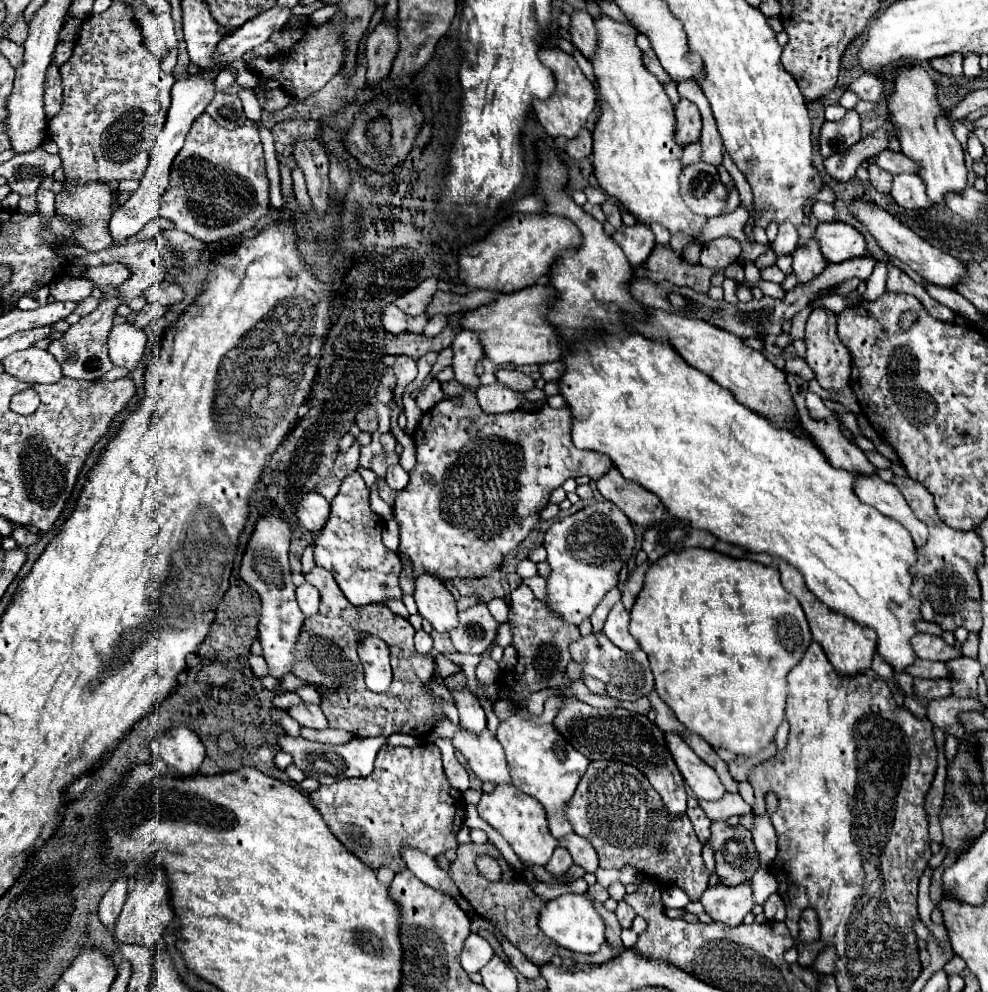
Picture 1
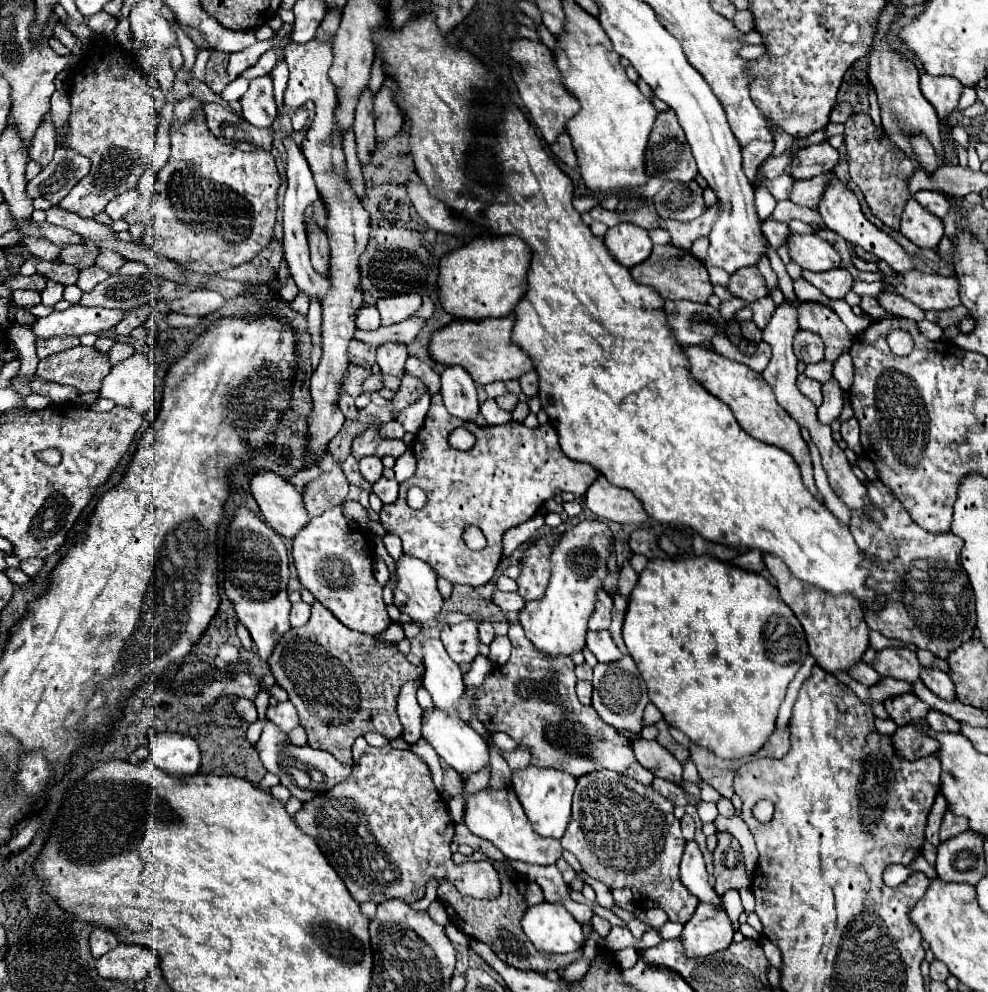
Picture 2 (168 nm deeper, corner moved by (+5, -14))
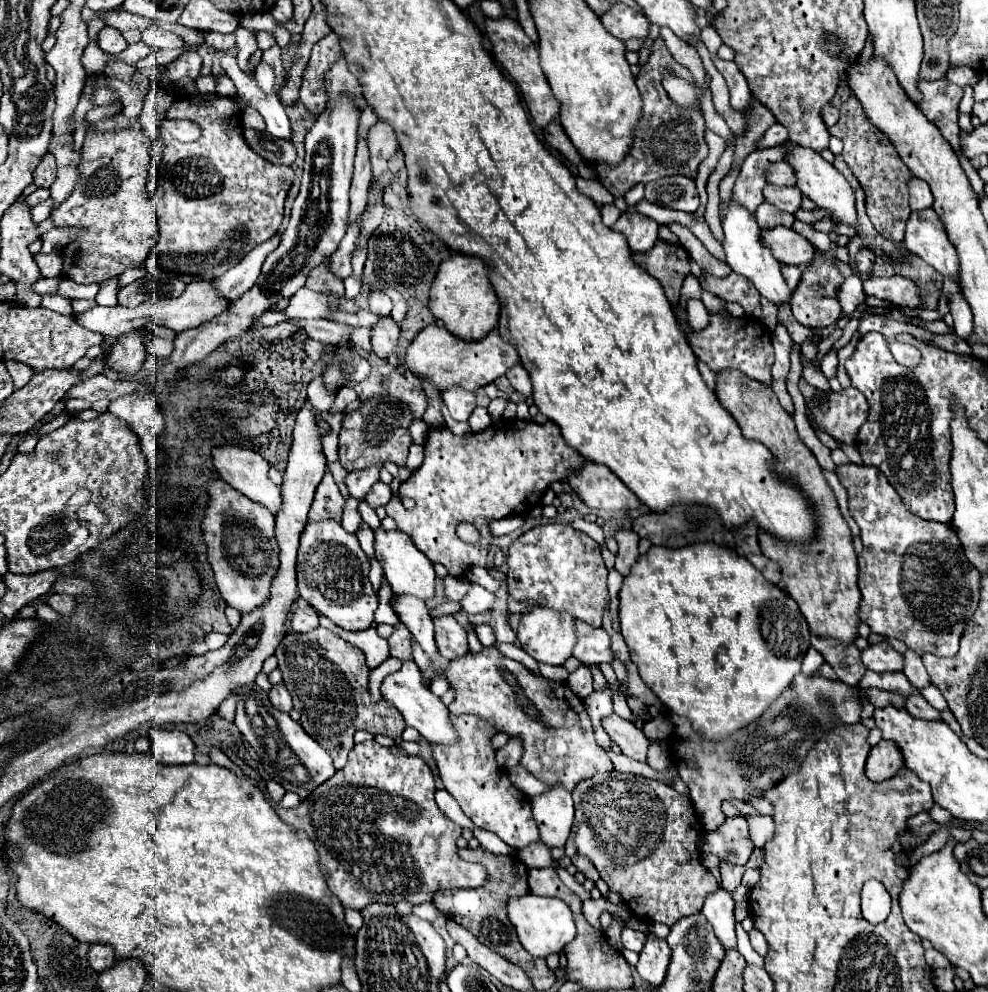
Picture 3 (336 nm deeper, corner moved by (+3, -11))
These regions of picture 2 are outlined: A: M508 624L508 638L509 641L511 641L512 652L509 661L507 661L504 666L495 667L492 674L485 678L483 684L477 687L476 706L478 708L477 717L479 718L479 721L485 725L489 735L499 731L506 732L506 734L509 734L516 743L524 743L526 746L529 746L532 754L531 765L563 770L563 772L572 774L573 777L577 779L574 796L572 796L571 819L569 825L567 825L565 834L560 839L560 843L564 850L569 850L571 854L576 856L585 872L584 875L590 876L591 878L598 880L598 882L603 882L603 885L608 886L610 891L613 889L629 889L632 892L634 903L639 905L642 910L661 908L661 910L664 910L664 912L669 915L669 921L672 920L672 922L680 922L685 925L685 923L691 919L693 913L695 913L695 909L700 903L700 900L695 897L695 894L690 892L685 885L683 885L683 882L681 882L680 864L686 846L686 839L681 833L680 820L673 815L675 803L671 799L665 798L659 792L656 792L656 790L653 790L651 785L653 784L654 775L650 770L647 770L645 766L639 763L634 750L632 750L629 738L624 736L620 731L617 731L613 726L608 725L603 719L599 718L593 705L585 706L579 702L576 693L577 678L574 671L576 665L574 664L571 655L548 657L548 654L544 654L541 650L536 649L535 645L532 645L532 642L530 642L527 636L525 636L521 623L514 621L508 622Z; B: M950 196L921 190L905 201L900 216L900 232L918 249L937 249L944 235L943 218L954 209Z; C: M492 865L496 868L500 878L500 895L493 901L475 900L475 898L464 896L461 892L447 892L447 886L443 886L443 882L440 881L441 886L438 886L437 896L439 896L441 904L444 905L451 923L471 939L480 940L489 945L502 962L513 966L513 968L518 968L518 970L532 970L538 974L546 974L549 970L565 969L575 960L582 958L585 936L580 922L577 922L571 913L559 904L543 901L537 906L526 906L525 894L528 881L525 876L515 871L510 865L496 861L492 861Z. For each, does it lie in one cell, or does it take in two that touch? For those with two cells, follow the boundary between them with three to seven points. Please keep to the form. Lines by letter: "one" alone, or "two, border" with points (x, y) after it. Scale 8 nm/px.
A: two, border (577, 779), (581, 775), (596, 769), (611, 769), (650, 787)
B: two, border (913, 196), (921, 205), (942, 219)
C: two, border (528, 907), (520, 925), (536, 949), (555, 954), (581, 949)

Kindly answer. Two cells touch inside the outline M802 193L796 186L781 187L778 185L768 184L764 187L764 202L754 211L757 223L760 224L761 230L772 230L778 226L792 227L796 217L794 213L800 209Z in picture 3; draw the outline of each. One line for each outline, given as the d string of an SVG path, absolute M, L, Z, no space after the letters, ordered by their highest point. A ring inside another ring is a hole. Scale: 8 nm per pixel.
M768 184L764 187L764 202L771 203L781 211L794 214L800 209L802 193L796 186L781 187Z
M766 202L761 203L761 206L757 207L753 214L756 216L761 230L772 230L772 228L777 228L778 226L790 228L796 221L794 214L781 211L780 208Z

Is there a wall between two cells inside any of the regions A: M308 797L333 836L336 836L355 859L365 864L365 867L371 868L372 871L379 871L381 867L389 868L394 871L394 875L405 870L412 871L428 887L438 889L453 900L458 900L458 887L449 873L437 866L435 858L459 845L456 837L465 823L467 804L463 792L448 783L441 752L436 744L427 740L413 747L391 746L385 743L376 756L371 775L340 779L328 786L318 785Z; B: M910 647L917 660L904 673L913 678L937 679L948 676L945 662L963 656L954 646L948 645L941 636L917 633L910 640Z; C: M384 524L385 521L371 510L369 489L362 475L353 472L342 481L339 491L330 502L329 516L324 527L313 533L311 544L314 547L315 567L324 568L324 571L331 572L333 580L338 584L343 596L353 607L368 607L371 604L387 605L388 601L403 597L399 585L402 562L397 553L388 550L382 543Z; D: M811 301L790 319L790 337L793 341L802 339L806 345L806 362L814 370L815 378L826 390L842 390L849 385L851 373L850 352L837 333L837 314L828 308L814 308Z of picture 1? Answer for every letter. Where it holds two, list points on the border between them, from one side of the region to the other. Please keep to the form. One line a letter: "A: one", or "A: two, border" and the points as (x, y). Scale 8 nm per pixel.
A: two, border (434, 858), (415, 848), (405, 847), (402, 850), (402, 860), (407, 869)
B: two, border (917, 659), (939, 660), (944, 663)
C: one
D: two, border (812, 310), (805, 321), (804, 340)

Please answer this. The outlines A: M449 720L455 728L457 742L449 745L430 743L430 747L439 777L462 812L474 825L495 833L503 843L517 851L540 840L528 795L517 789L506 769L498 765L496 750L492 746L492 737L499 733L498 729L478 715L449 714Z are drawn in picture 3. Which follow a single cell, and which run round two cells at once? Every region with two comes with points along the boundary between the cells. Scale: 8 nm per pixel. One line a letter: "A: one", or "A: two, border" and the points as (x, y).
A: one

